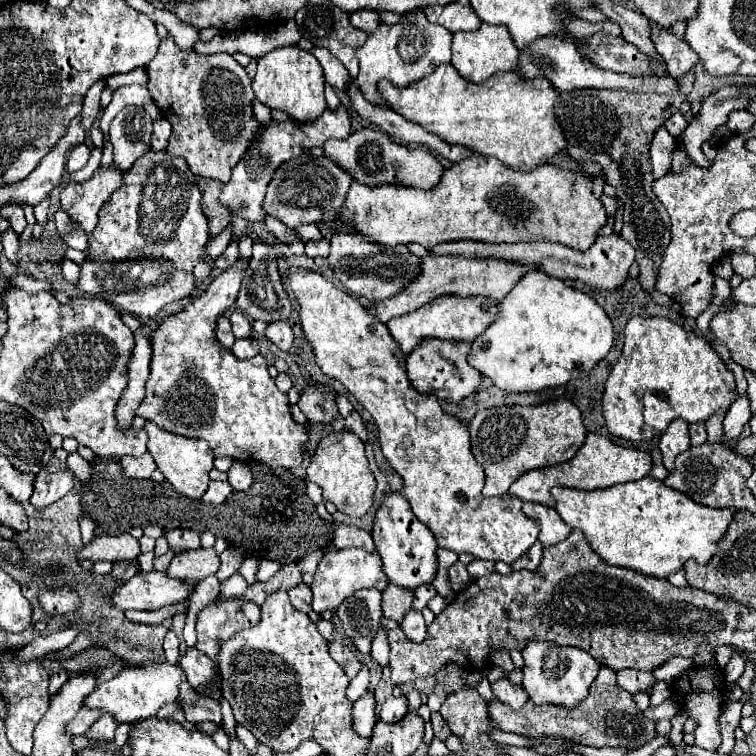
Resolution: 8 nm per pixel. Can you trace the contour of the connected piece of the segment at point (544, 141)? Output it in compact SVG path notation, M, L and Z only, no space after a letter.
M440 64L432 74L428 74L422 80L416 80L404 88L394 86L386 80L378 84L380 94L390 104L390 108L398 114L402 114L406 120L412 120L420 124L424 130L438 134L442 140L450 144L460 144L466 148L476 150L482 156L496 156L506 166L516 170L534 170L542 164L546 164L554 154L562 152L564 146L568 146L564 138L564 130L560 130L560 122L556 122L554 104L558 98L558 92L554 90L552 82L544 78L526 80L516 72L498 72L496 76L488 78L482 84L472 84L464 80L452 64Z

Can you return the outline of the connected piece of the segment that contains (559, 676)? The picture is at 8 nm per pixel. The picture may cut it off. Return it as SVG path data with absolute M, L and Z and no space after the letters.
M532 640L526 642L522 658L524 658L522 686L534 704L562 704L574 708L588 696L588 688L598 674L598 662L588 652L574 646L556 646L554 642Z

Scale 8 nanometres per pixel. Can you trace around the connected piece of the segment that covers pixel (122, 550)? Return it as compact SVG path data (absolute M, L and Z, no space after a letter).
M130 534L120 536L96 536L92 544L84 546L80 552L80 560L90 558L92 562L108 560L108 562L132 562L140 556L140 544Z

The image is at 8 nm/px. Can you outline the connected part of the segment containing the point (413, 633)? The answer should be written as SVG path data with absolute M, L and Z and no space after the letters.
M410 610L410 612L406 614L406 618L404 618L404 622L402 622L400 628L402 628L402 630L406 632L406 636L408 636L410 640L414 640L414 642L424 642L424 638L428 636L426 622L424 622L422 614L416 612L416 610Z

